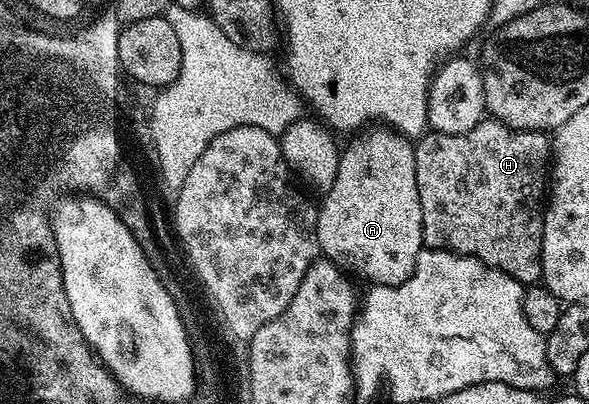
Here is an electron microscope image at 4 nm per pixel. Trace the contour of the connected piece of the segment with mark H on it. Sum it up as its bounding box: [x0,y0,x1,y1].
[414,117,551,285]

